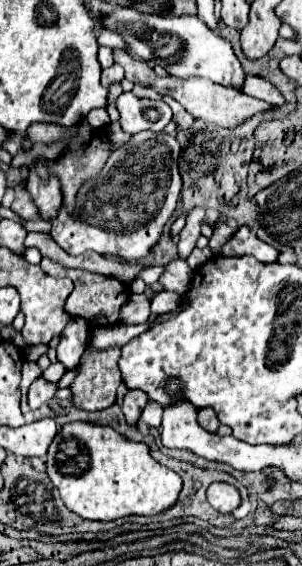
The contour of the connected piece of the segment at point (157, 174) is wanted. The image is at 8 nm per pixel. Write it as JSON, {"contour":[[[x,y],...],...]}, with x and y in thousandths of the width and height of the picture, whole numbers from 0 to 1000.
{"contour":[[[467,231],[440,239],[368,270],[315,316],[288,316],[268,327],[242,376],[209,362],[189,383],[169,387],[175,422],[228,451],[268,451],[301,440],[354,454],[407,454],[427,465],[480,454],[526,426],[540,398],[566,387],[599,341],[599,309],[586,299],[593,267],[593,249],[546,231]]]}

